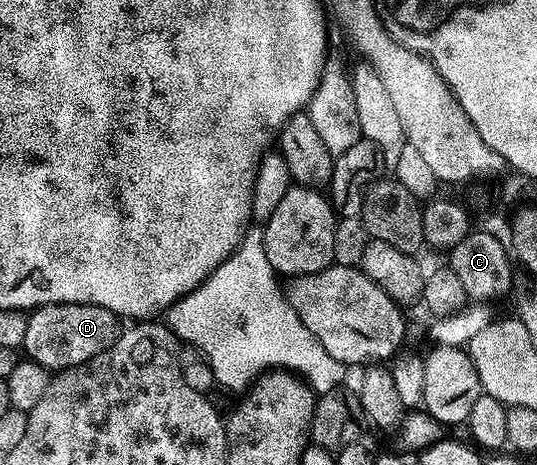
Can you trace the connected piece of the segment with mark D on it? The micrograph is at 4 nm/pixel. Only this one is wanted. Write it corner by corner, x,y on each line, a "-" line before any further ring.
44,304
28,315
26,331
21,351
29,359
57,374
72,366
80,366
96,354
104,354
118,341
120,335
120,318
104,306
91,304

